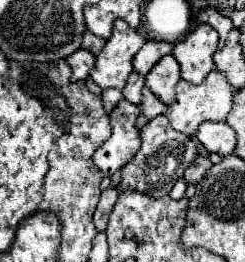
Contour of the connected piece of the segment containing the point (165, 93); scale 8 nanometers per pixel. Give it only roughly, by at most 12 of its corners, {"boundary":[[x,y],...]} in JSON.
{"boundary":[[163,56],[145,76],[147,88],[165,104],[173,102],[179,64]]}

